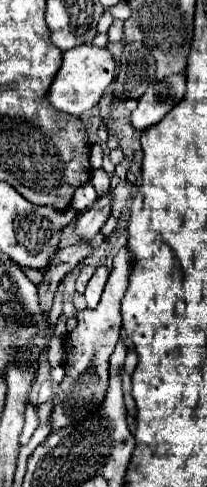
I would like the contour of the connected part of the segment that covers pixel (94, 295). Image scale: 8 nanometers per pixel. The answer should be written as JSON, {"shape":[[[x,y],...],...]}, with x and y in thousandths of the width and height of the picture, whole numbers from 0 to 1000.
{"shape":[[[469,548],[459,552],[459,565],[430,573],[420,581],[420,593],[411,593],[411,614],[420,614],[420,630],[430,634],[459,634],[478,614],[488,614],[488,602],[507,593],[507,581],[527,573],[527,552],[517,548]]]}

